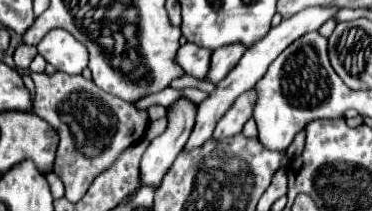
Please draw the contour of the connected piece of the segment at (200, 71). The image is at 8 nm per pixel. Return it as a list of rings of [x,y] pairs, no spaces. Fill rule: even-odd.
[[[186,43],[178,49],[178,63],[188,75],[192,75],[196,79],[206,79],[208,69],[210,69],[210,55],[212,55],[212,51]]]

